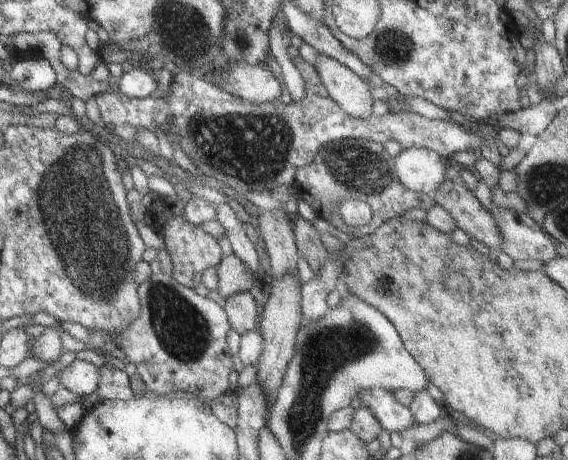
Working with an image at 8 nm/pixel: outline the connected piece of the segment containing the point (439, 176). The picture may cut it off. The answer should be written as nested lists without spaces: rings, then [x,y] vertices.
[[[425,148],[402,149],[392,158],[395,178],[403,188],[431,195],[441,182],[447,181],[445,168],[450,160]]]

